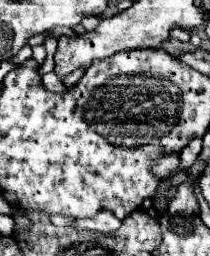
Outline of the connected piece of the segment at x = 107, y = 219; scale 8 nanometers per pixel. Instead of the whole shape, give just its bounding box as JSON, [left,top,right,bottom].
[74,213,122,233]

